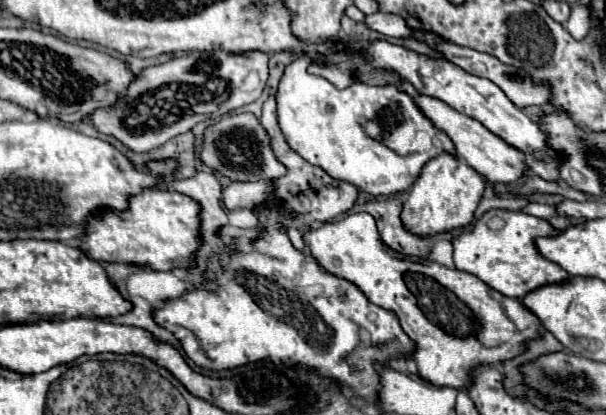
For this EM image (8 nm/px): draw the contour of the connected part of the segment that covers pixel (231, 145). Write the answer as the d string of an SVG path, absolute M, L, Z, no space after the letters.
M252 113L224 115L220 121L206 127L198 155L206 167L218 171L220 175L228 177L230 181L248 183L248 181L268 179L268 177L284 177L288 171L276 159L276 155L270 147L270 137L268 137L266 129L262 127L260 119Z

